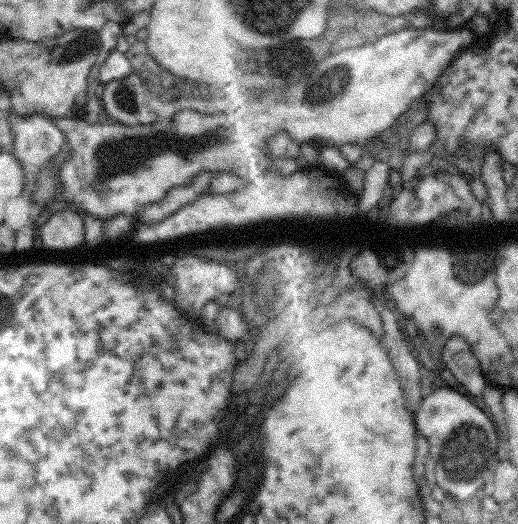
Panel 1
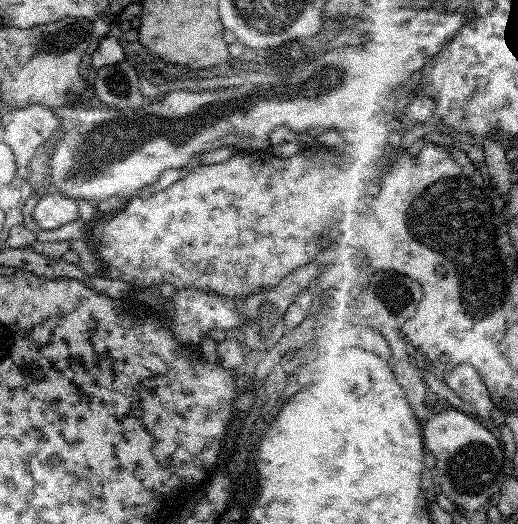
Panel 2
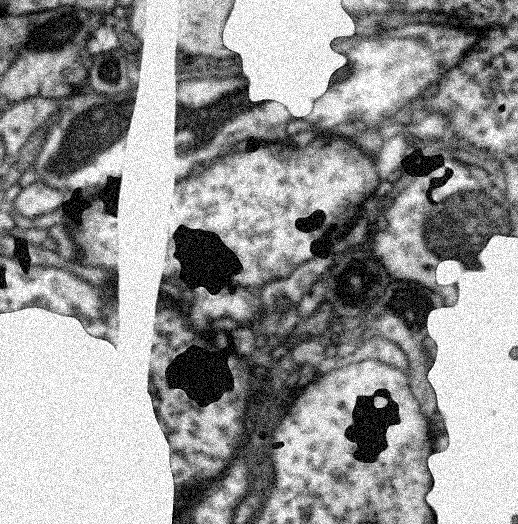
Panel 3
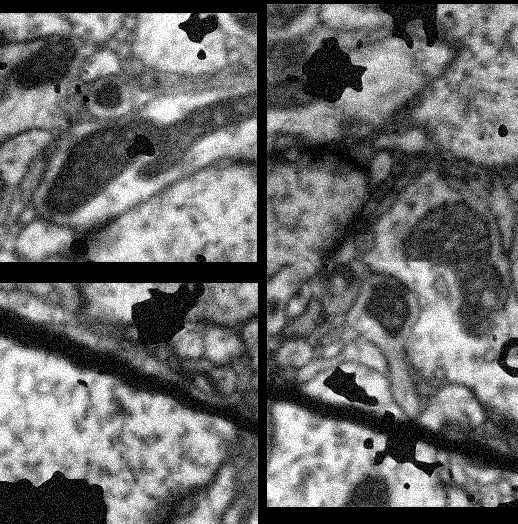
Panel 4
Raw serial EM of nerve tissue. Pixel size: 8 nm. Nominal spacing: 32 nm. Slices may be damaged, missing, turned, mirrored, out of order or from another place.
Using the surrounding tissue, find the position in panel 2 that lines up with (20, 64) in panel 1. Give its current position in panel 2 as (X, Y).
(14, 50)

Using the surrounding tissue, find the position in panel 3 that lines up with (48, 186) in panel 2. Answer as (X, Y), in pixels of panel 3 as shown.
(35, 174)

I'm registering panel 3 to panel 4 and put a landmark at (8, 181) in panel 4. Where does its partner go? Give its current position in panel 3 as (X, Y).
(8, 148)

